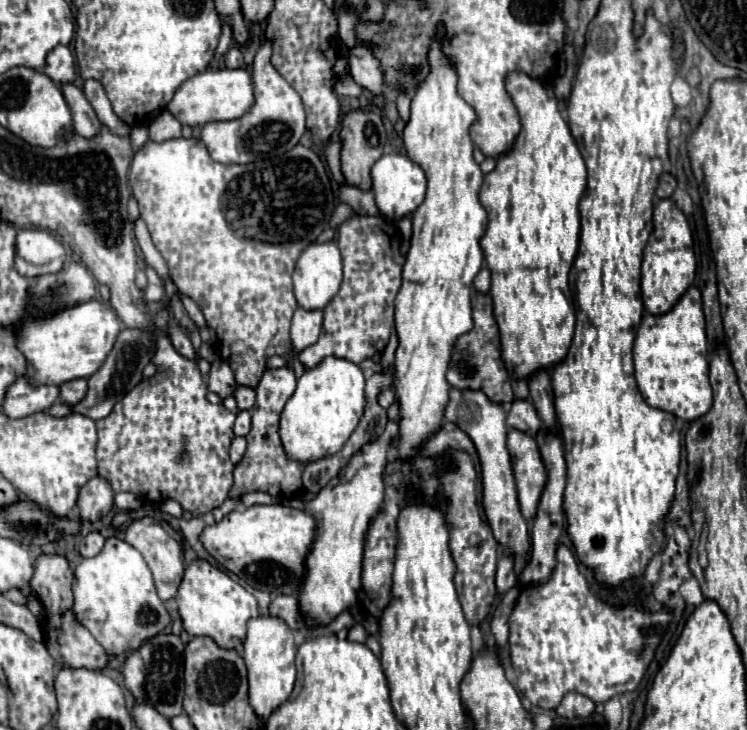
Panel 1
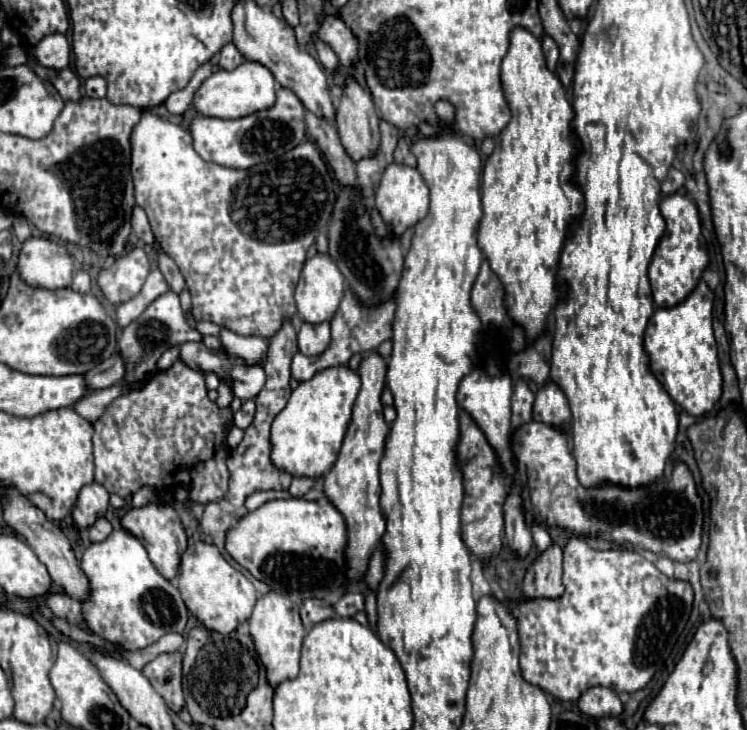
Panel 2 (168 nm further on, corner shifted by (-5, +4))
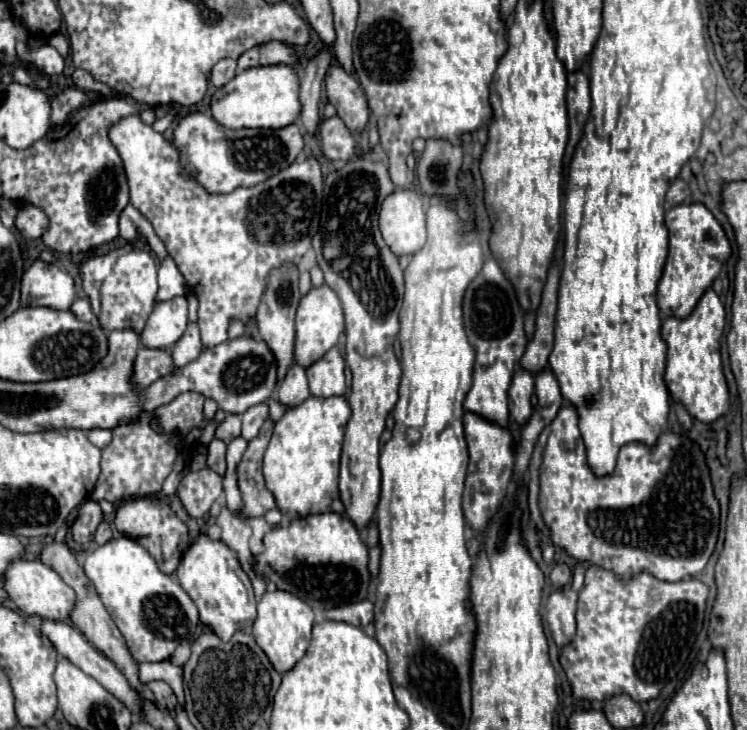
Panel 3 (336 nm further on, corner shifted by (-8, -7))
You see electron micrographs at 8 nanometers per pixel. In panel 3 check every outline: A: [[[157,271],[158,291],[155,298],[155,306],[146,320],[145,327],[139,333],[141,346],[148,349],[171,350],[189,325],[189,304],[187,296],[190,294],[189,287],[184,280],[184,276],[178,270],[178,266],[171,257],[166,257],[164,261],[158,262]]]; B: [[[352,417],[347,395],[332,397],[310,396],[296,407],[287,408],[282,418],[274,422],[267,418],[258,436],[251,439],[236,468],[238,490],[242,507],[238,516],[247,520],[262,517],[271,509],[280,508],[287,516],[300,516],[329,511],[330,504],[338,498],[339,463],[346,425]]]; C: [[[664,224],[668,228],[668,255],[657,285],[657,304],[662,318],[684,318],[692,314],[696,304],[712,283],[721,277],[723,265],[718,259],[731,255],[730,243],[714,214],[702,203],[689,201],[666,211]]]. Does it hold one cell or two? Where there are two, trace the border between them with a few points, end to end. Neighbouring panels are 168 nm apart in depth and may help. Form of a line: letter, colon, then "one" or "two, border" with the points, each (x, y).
A: two, border (186, 296), (181, 294), (155, 304)
B: two, border (275, 422), (262, 457), (262, 473), (265, 486), (273, 494), (277, 507)
C: one

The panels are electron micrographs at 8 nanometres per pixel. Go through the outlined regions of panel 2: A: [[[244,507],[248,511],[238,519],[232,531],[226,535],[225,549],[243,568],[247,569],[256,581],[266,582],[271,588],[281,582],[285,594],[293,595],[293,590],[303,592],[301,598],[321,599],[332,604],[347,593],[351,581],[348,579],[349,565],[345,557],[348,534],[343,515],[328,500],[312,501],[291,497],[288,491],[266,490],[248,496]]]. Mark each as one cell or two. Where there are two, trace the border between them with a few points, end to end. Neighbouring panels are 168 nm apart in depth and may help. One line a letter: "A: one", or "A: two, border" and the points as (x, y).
A: two, border (290, 497), (270, 499), (248, 512)

